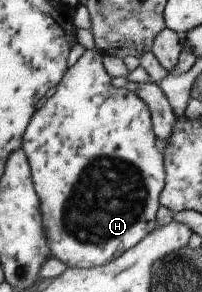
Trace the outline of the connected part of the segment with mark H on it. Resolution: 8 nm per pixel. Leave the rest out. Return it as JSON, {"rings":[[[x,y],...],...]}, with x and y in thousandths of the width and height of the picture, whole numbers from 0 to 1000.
{"rings":[[[465,168],[421,171],[356,226],[317,247],[307,274],[277,295],[277,315],[218,349],[198,377],[173,377],[114,455],[109,507],[129,527],[129,551],[153,592],[153,623],[203,709],[203,757],[233,839],[262,884],[287,887],[327,914],[446,921],[550,897],[614,860],[649,853],[693,829],[743,788],[772,774],[762,729],[787,705],[782,668],[812,637],[812,541],[762,452],[752,452],[752,404],[723,370],[723,349],[693,342],[663,315],[624,301],[579,301],[545,284],[545,260],[505,226],[505,192]]]}

